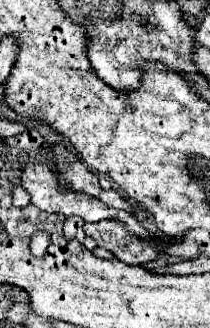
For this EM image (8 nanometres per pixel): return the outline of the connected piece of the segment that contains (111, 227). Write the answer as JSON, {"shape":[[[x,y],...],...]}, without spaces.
{"shape":[[[116,219],[84,223],[84,233],[92,237],[98,247],[108,249],[118,261],[126,265],[144,265],[148,261],[156,261],[160,255],[152,243],[136,237],[124,227],[124,223],[118,223]]]}

